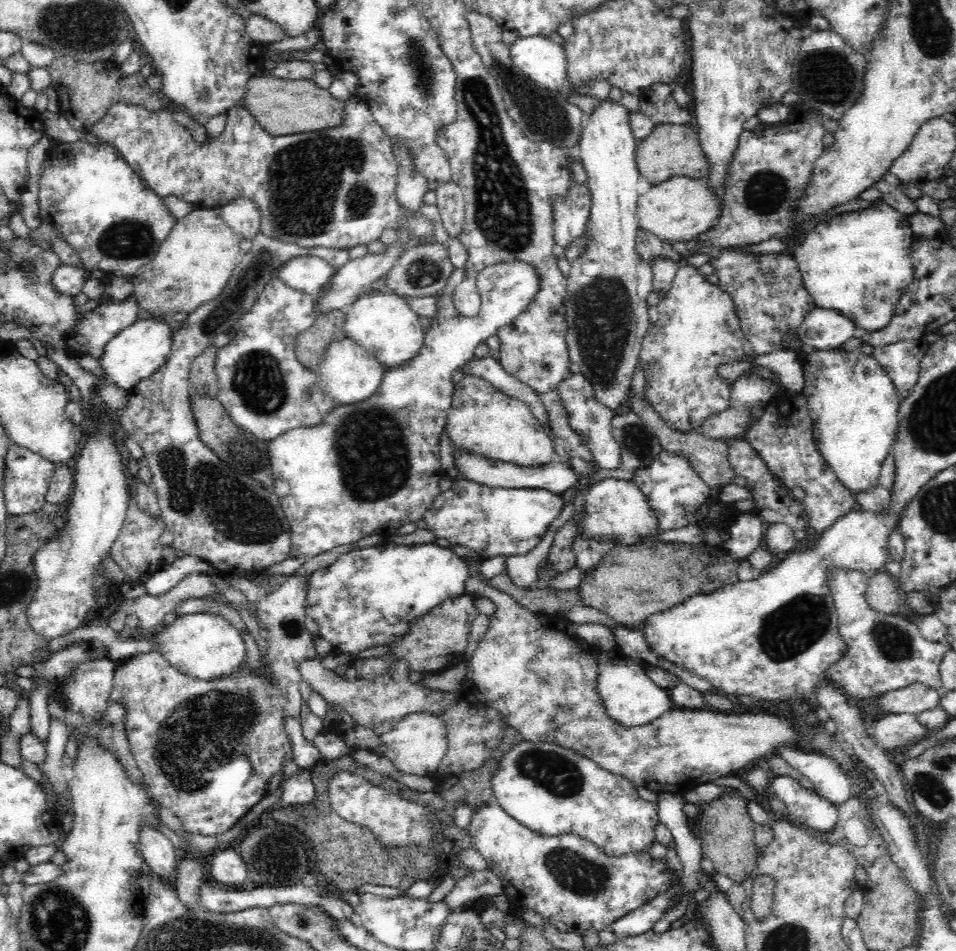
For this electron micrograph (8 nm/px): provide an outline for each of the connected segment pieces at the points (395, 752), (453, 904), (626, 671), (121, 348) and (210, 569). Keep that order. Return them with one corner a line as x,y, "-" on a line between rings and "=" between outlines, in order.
413,713
404,716
388,732
381,735
379,756
388,758
397,770
406,774
431,777
436,774
447,748
447,730
442,720
429,713
=
487,868
476,870
459,880
442,901
452,913
455,913
462,911
466,902
478,901
482,896
502,896
502,894
506,895
502,879
=
600,654
602,658
602,670
598,670
598,695
601,695
602,703
606,706
606,712
609,712
610,718
617,720
618,723
625,726
638,726
639,724
652,723
655,719
663,716
668,710
672,709
673,700
670,699
670,690
656,686
648,676
646,676
646,667
641,663
638,664
634,660
620,660
617,658
604,658
604,654
=
151,313
154,319
137,318
131,326
115,335
104,347
100,358
100,368
103,374
107,374
109,382
122,390
134,388
135,383
140,379
154,374
158,367
166,362
175,330
172,330
168,323
160,320
160,313
=
187,554
172,563
165,563
143,585
148,596
160,596
172,590
186,574
194,572
210,576
219,574
218,570
206,560

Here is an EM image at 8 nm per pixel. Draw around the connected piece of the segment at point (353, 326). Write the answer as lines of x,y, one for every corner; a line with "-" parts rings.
377,290
364,292
344,315
343,330
346,337
363,346
386,370
412,361
424,346
426,330
419,316
406,304
403,297
396,294
385,294

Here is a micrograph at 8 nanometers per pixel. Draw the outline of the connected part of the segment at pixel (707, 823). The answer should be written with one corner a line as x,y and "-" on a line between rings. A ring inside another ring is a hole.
724,792
702,808
699,817
698,832
700,832
705,863
711,865
717,873
734,880
734,883
743,883
749,878
757,858
753,841
756,825
749,814
746,800
739,792
736,794

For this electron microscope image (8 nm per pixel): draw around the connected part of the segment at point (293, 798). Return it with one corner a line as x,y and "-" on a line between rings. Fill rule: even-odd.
302,769
292,776
286,777
281,782
281,788
283,790
281,794
282,806
308,806
315,800
313,796
316,791
313,788
309,769

